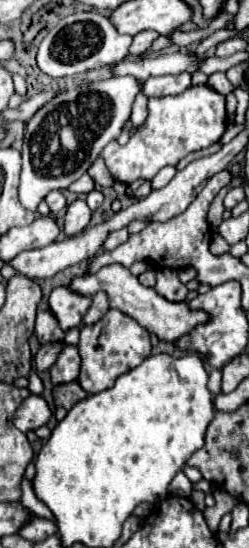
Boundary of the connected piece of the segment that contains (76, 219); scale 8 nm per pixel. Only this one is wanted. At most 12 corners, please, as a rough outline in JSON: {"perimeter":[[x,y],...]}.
{"perimeter":[[84,200],[68,206],[64,234],[76,236],[90,224]]}

